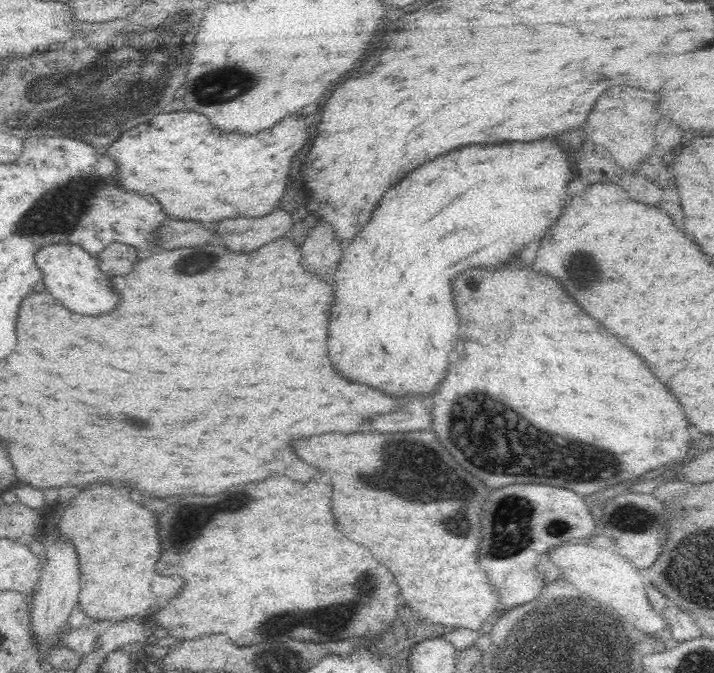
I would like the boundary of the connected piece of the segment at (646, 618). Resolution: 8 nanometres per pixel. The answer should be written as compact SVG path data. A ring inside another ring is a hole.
M574 542L556 548L556 552L550 554L550 560L556 566L556 570L562 572L562 577L574 584L576 590L588 594L592 600L602 602L604 606L614 608L620 616L630 620L638 630L646 634L656 634L666 628L664 616L658 615L646 596L646 584L640 572L638 570L634 572L634 566L622 556L618 556L614 550L602 550Z

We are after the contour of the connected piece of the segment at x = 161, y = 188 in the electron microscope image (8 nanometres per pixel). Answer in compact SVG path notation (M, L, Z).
M172 112L122 134L110 146L110 156L120 166L120 182L126 190L152 194L176 220L211 225L224 218L270 214L286 194L292 160L306 142L308 124L298 114L272 130L244 136L214 130L204 114Z

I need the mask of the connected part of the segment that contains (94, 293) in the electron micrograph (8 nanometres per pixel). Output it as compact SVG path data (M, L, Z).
M70 242L44 245L42 250L36 252L36 264L40 272L44 273L42 282L46 290L72 312L90 316L108 314L120 302L120 296L112 294L114 290L110 288L111 276L102 271L98 259L88 254L81 246Z

